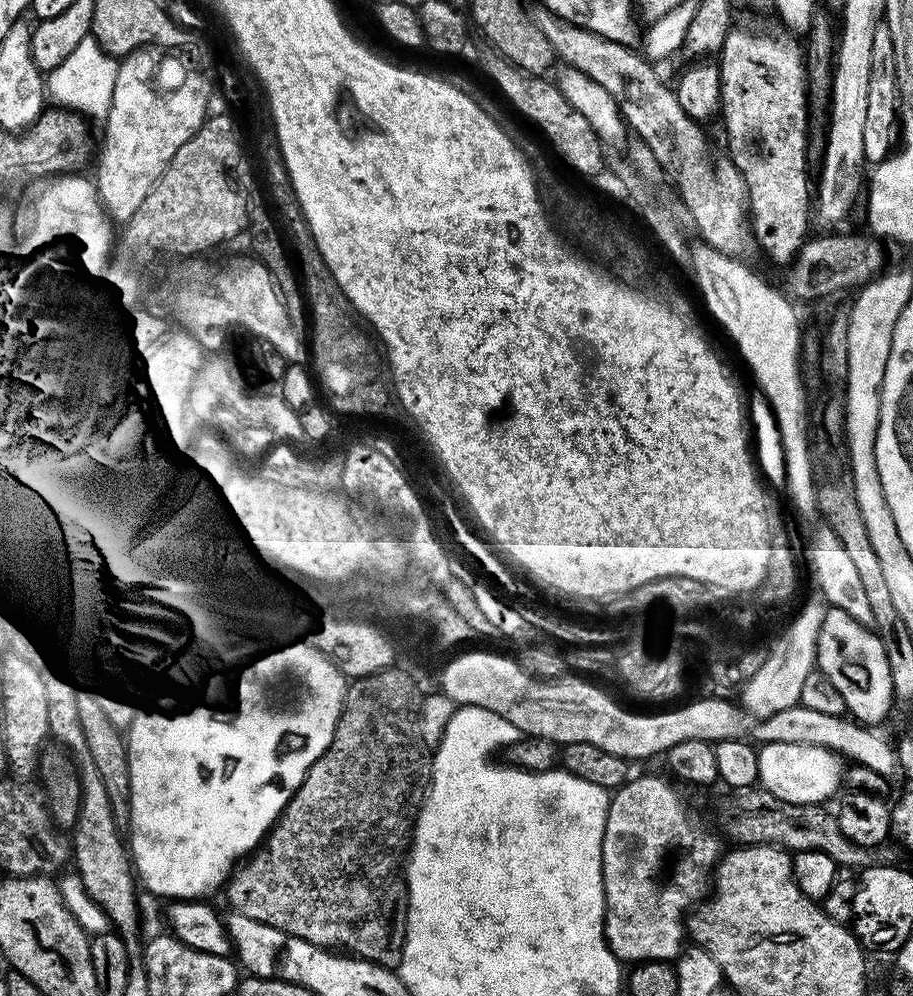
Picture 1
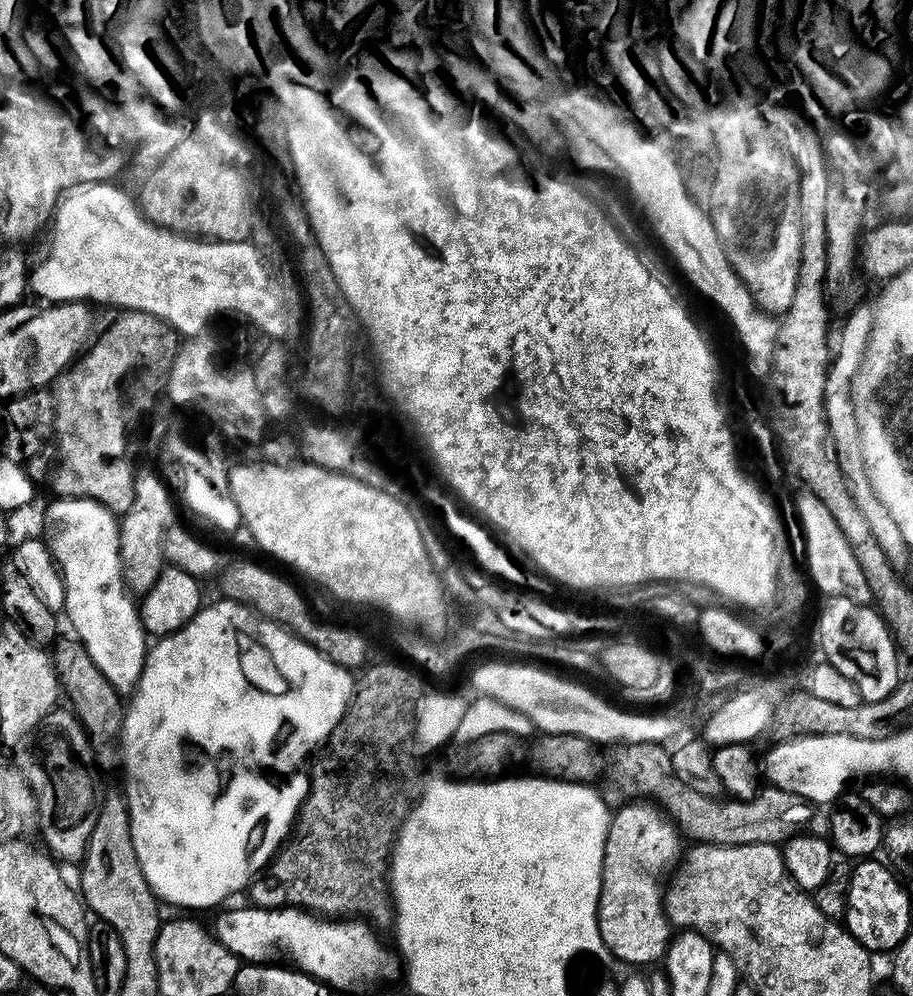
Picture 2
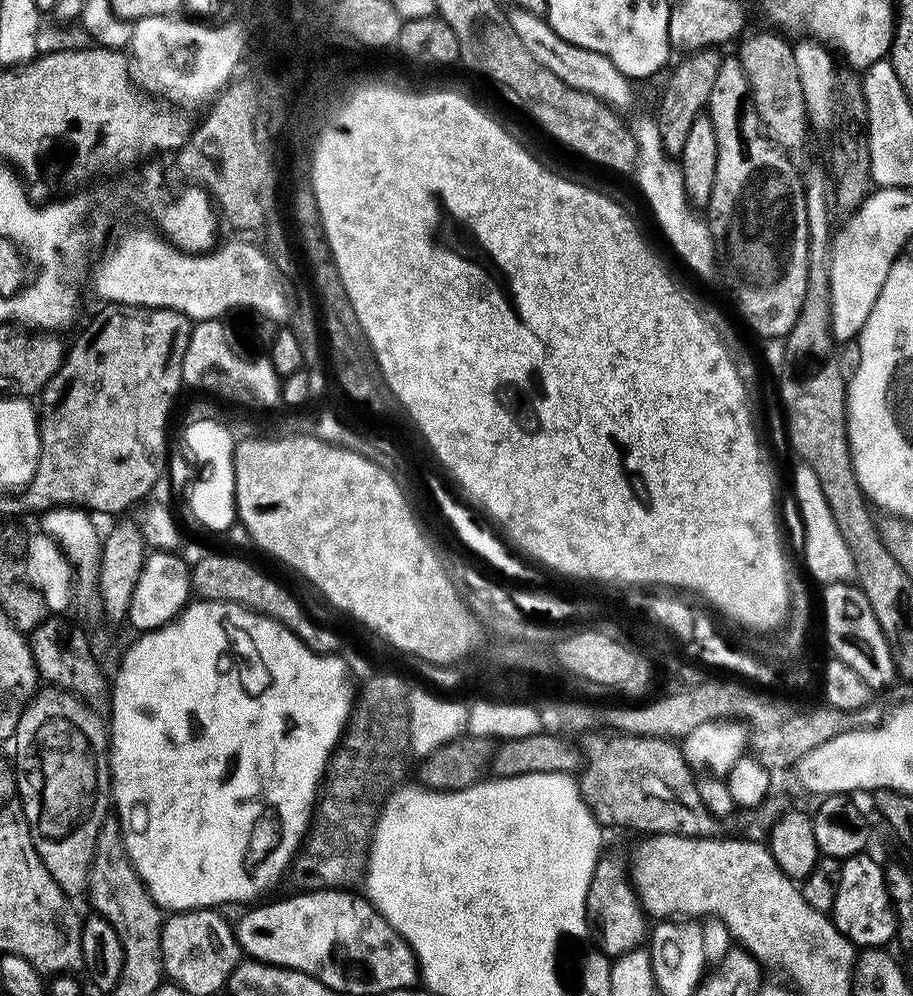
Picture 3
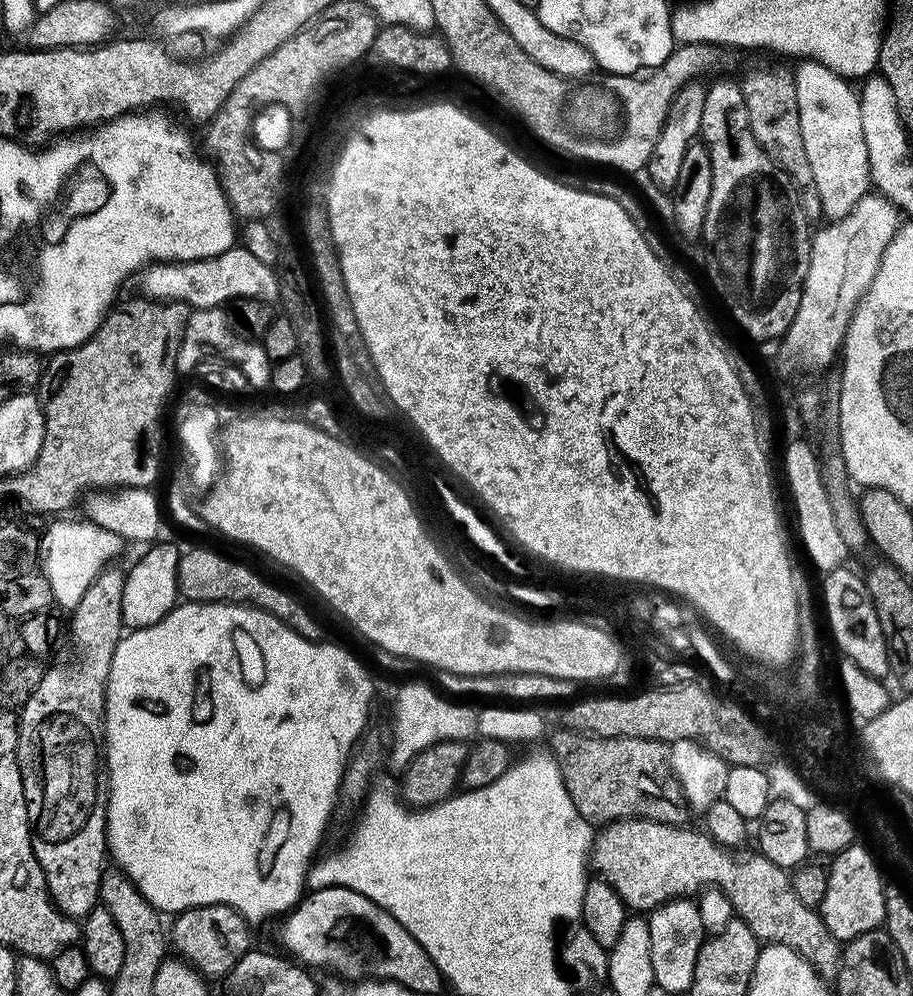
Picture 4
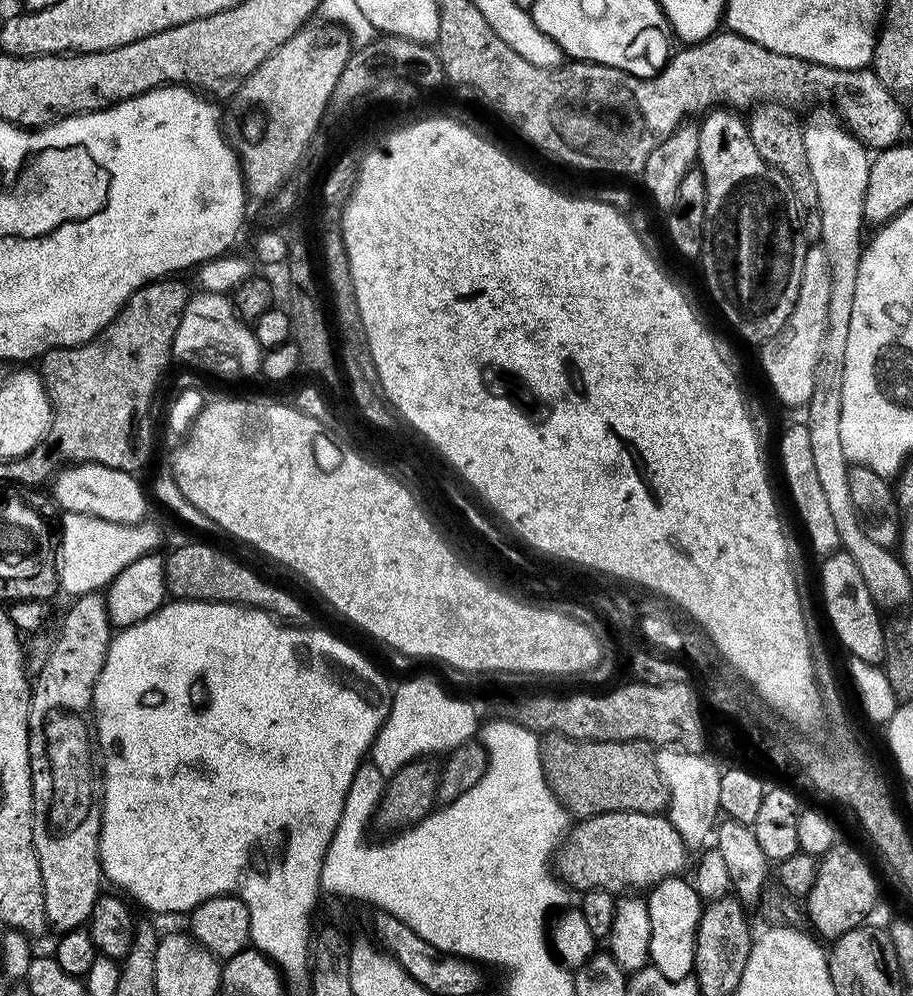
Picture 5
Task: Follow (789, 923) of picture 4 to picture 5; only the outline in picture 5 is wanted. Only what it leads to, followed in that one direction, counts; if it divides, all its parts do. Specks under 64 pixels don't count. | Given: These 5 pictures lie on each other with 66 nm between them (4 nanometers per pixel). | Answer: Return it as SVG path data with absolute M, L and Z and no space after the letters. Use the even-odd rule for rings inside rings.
M611 812L589 816L577 824L580 825L565 835L554 853L557 877L569 889L577 888L577 893L593 892L596 888L613 894L650 890L666 878L680 876L688 864L689 845L674 830L667 815Z

